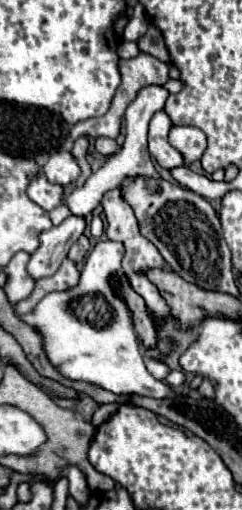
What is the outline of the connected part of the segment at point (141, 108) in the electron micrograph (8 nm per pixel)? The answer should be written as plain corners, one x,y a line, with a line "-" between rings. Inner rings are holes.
156,84
144,86
138,92
138,96
126,108
126,122
124,122
126,124
126,140
122,144
122,150
118,154
110,156
106,160
106,164
98,172
94,172
86,180
86,184
82,188
76,188
66,198
66,206
70,208
72,214
76,214
76,216
88,216
88,214
92,214
92,210
100,204
104,192
120,186
126,176
146,176
146,178
156,178
156,180
160,178
160,174
154,170
154,164
150,160
150,152
148,152
148,144
146,144
146,134
148,134
148,122
150,122
152,114
164,108
166,98
168,98
168,90
164,86
156,86

